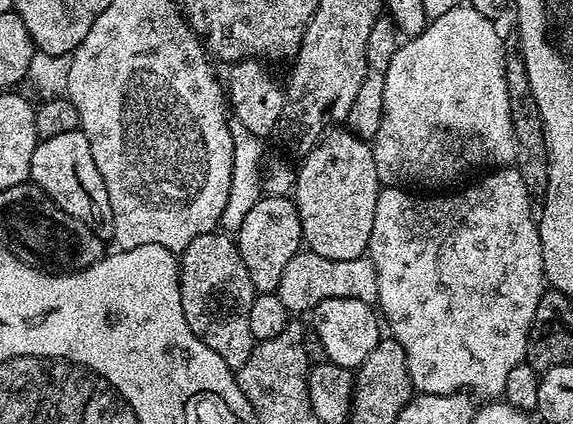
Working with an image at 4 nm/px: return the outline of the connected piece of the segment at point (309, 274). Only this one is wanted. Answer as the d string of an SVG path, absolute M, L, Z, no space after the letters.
M303 248L293 256L293 260L289 260L289 264L285 264L277 293L281 304L285 304L287 313L291 316L306 315L317 304L321 304L321 300L330 298L352 298L374 303L379 296L377 272L367 256L353 260L325 260L325 256L317 256L317 252Z

